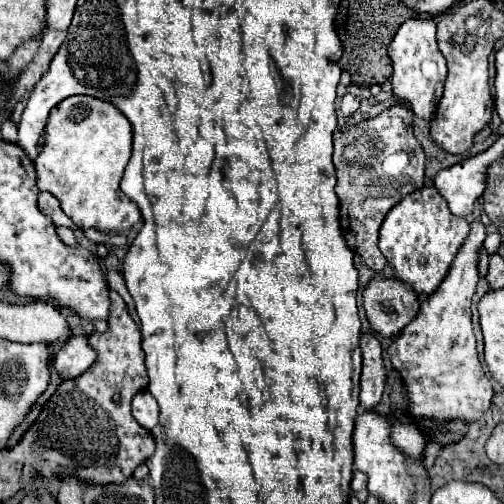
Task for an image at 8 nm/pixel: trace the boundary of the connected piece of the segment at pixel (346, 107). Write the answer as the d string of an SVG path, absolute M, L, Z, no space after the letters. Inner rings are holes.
M346 94L342 98L342 102L340 102L340 112L344 116L352 116L358 110L358 106L360 106L360 100L356 96L352 96L352 94Z

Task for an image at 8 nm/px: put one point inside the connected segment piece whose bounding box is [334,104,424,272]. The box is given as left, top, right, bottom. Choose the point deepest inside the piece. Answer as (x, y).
(367, 188)

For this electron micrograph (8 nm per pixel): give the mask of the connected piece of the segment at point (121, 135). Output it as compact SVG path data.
M70 96L48 116L44 146L34 160L38 190L56 196L64 214L82 230L130 230L142 218L138 206L120 190L130 152L132 126L116 106L92 96Z

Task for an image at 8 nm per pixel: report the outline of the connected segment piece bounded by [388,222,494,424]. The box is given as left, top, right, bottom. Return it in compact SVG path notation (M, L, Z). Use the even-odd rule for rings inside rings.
M482 222L470 224L470 234L460 246L446 280L426 302L420 304L418 316L394 338L388 348L392 366L400 372L410 394L410 416L416 424L426 424L428 416L440 422L466 418L476 422L490 406L494 390L486 378L476 354L476 340L470 322L470 300L478 282L478 256L486 238Z

